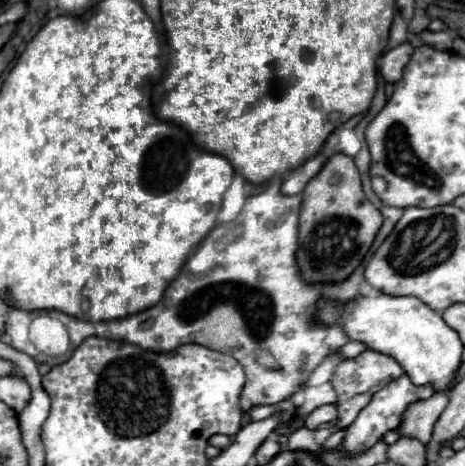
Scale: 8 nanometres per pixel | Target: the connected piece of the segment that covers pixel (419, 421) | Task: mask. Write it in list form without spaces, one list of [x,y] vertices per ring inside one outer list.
[[[434,394],[428,400],[418,400],[416,404],[410,404],[408,412],[404,414],[400,434],[418,438],[420,442],[428,444],[432,440],[434,424],[446,406],[448,406],[448,394]]]

